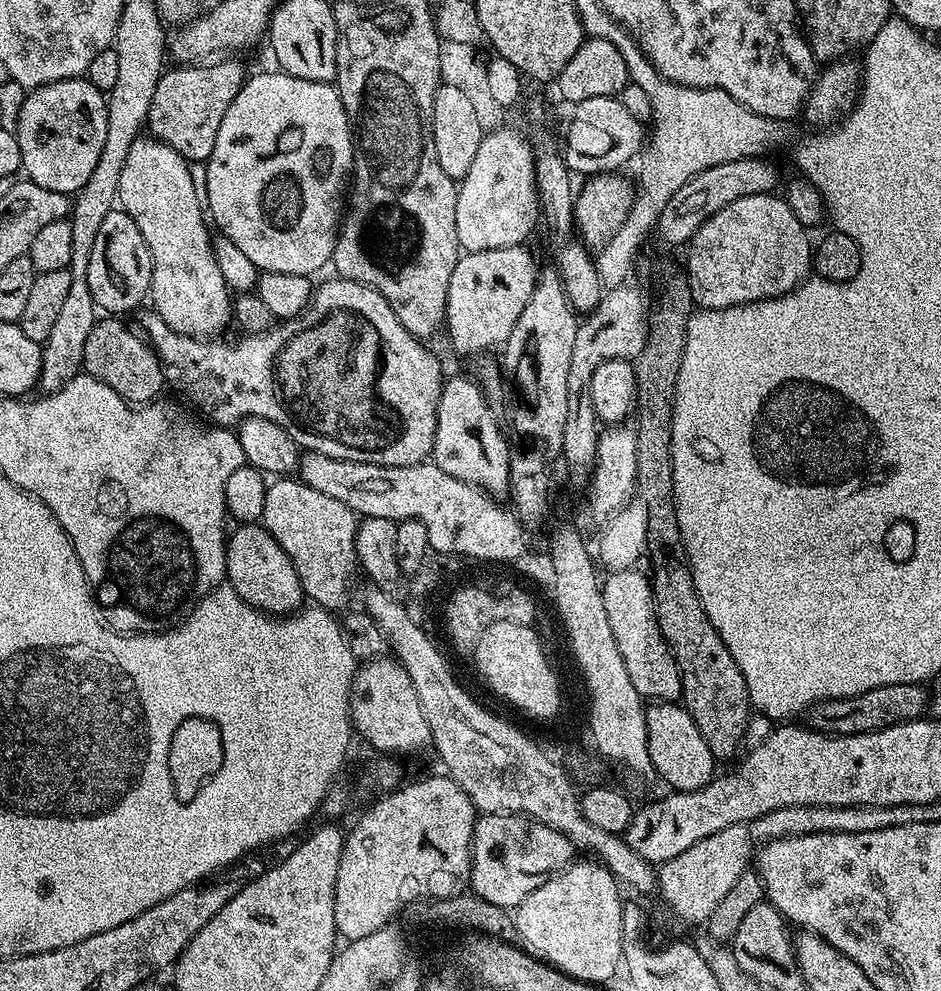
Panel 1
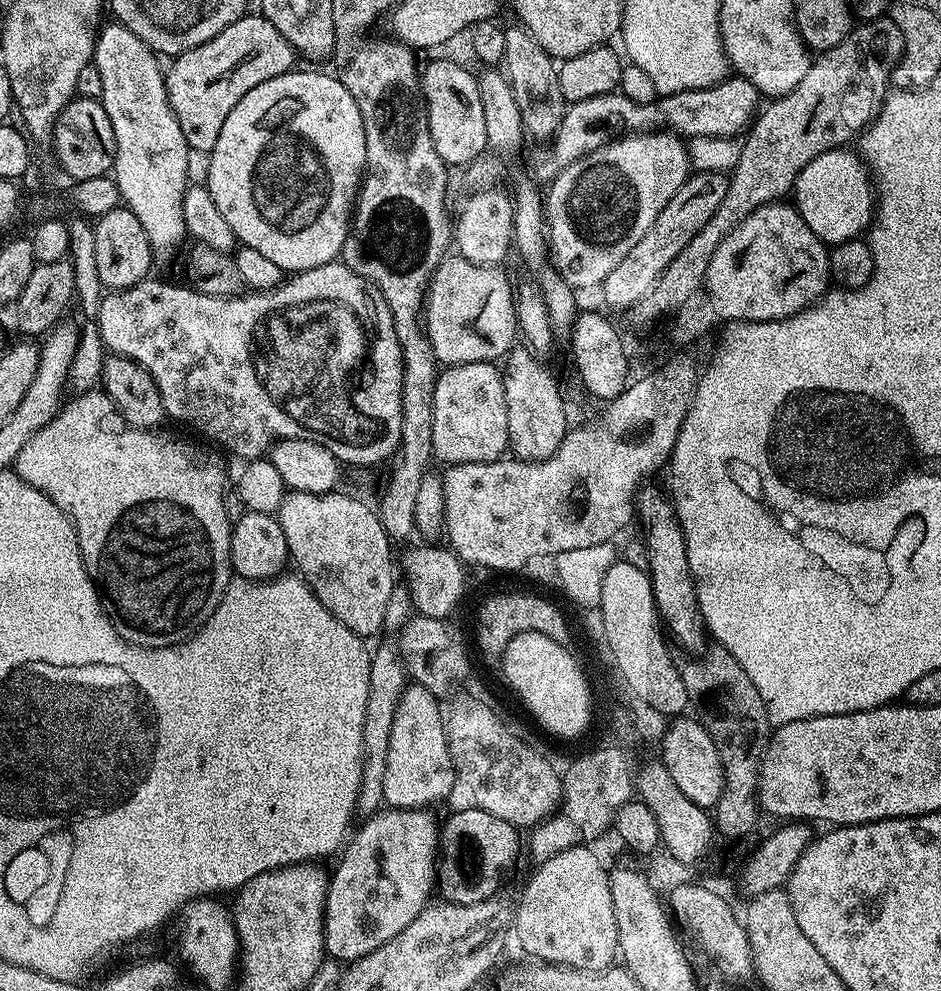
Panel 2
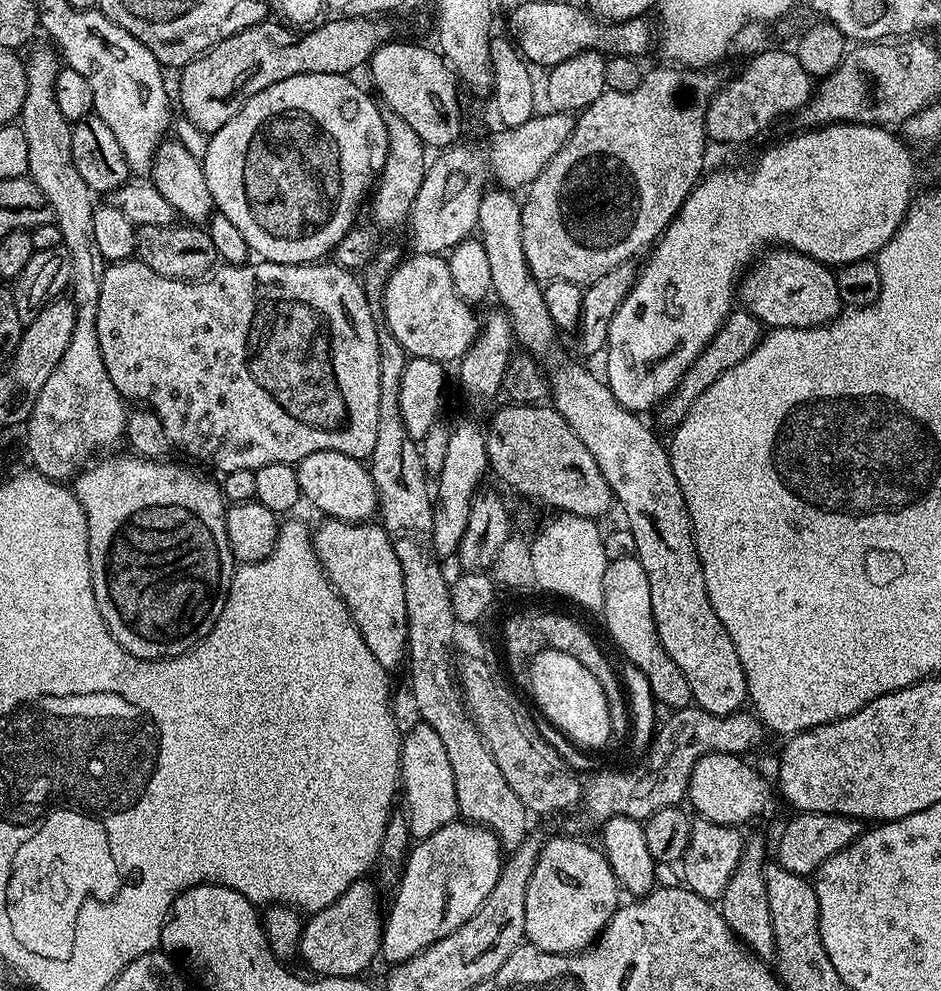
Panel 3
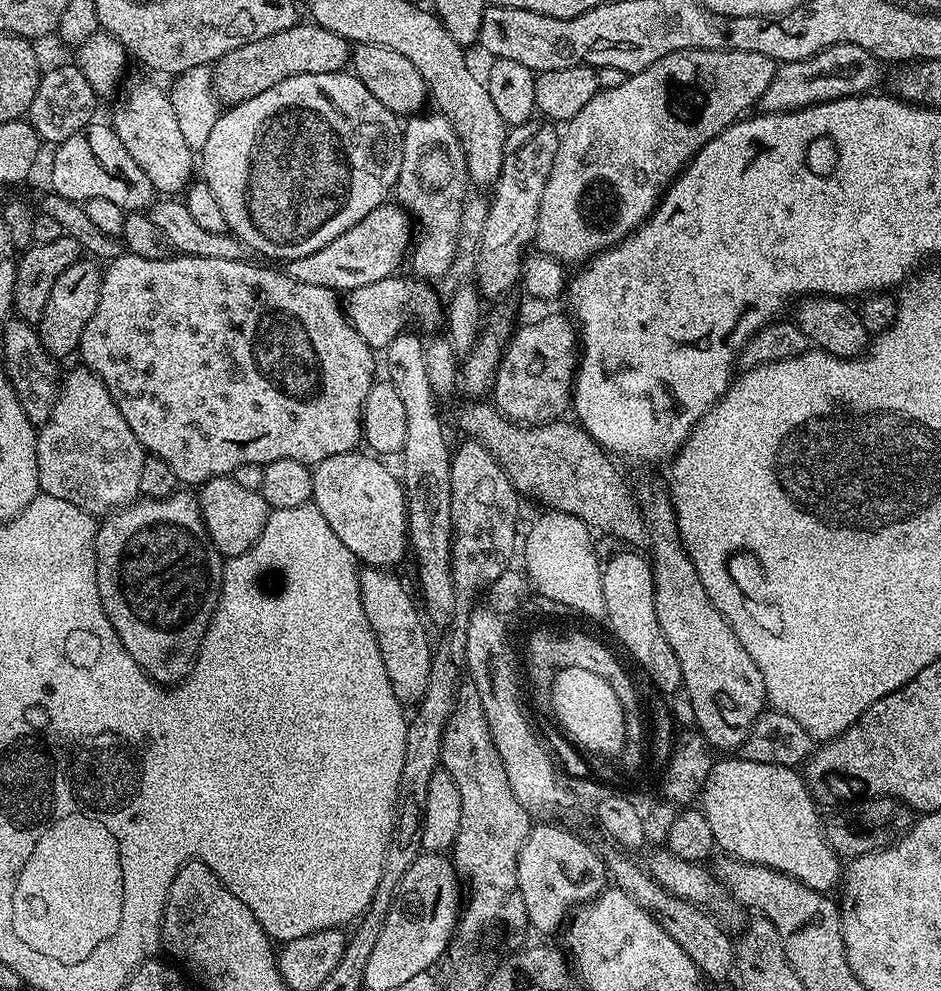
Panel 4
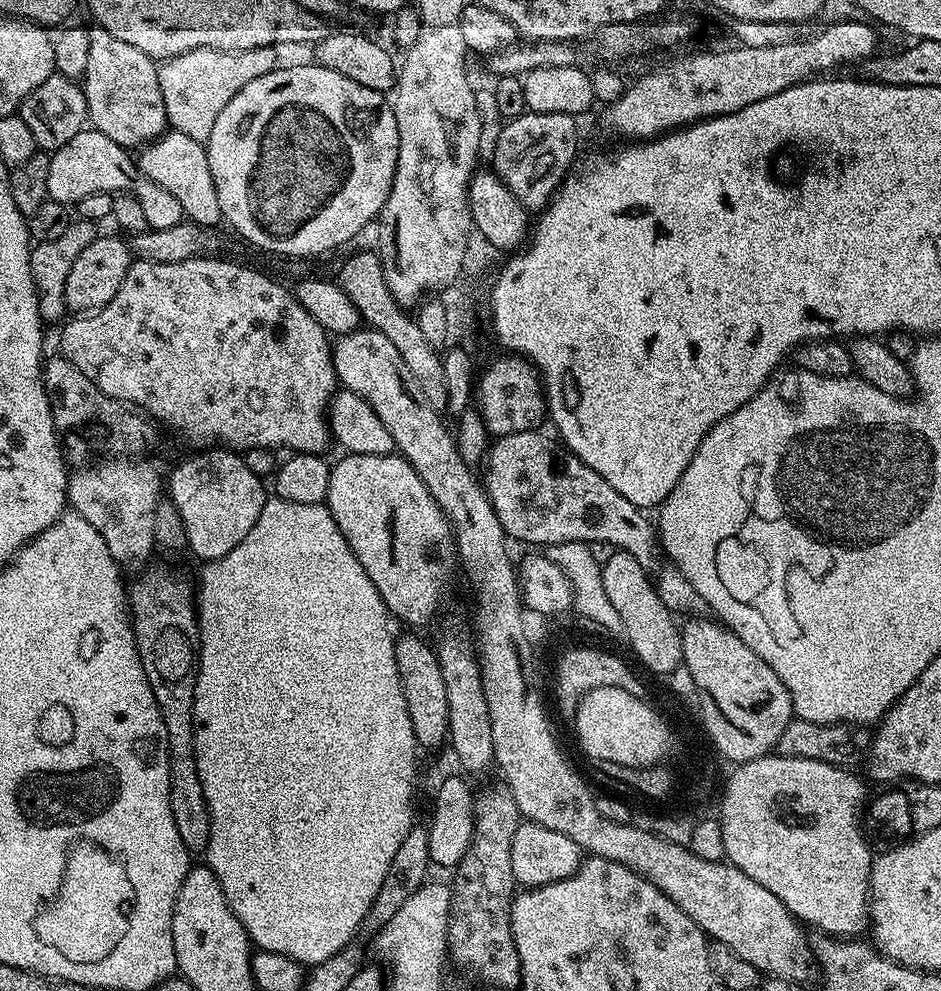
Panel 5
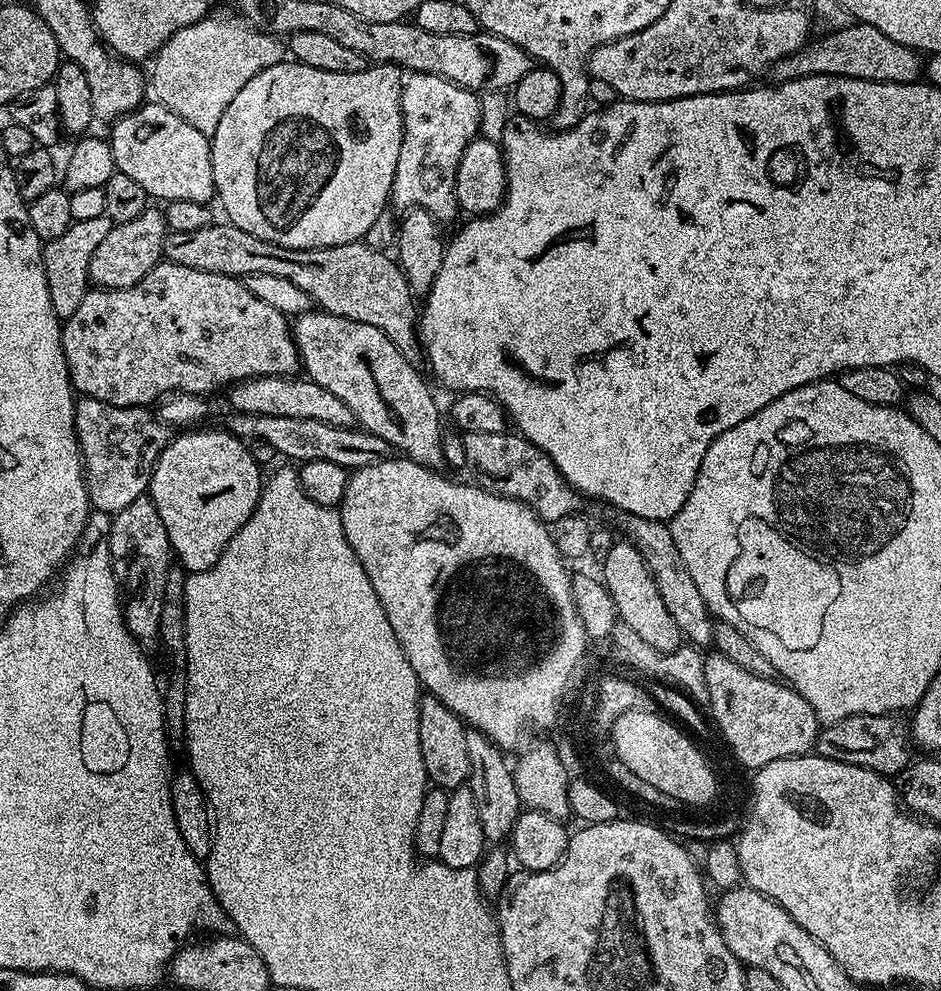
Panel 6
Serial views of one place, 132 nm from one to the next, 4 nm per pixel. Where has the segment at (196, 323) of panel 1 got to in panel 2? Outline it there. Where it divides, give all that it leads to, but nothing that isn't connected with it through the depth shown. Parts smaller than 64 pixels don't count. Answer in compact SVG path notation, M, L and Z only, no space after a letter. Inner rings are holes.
M111 22L104 29L102 27L95 33L95 44L93 46L93 54L91 63L98 70L98 74L102 74L102 94L99 101L101 106L106 110L106 114L110 118L110 126L114 130L114 142L116 143L116 162L114 165L114 179L118 190L120 191L120 199L123 207L130 209L134 214L134 218L138 218L138 222L142 222L142 230L146 230L146 238L152 247L152 255L157 261L168 260L172 256L172 248L176 248L180 244L180 239L185 239L186 233L184 230L184 219L182 218L182 202L184 201L184 193L190 186L190 179L188 180L188 171L190 165L187 162L187 152L189 149L186 138L182 134L182 126L178 126L178 118L174 118L172 107L168 101L166 94L166 86L164 85L164 78L166 75L165 69L160 68L161 61L158 59L157 53L153 52L151 48L146 46L146 42L142 42L142 38L135 36L131 30L119 22Z

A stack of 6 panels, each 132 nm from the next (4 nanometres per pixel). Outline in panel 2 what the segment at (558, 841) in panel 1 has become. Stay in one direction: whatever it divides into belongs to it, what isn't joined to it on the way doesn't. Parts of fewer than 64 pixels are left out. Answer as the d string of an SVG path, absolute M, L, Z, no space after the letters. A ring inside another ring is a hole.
M467 807L443 821L440 829L442 888L444 884L445 897L453 904L482 903L495 897L501 891L504 875L522 856L522 836L513 824L481 808Z

